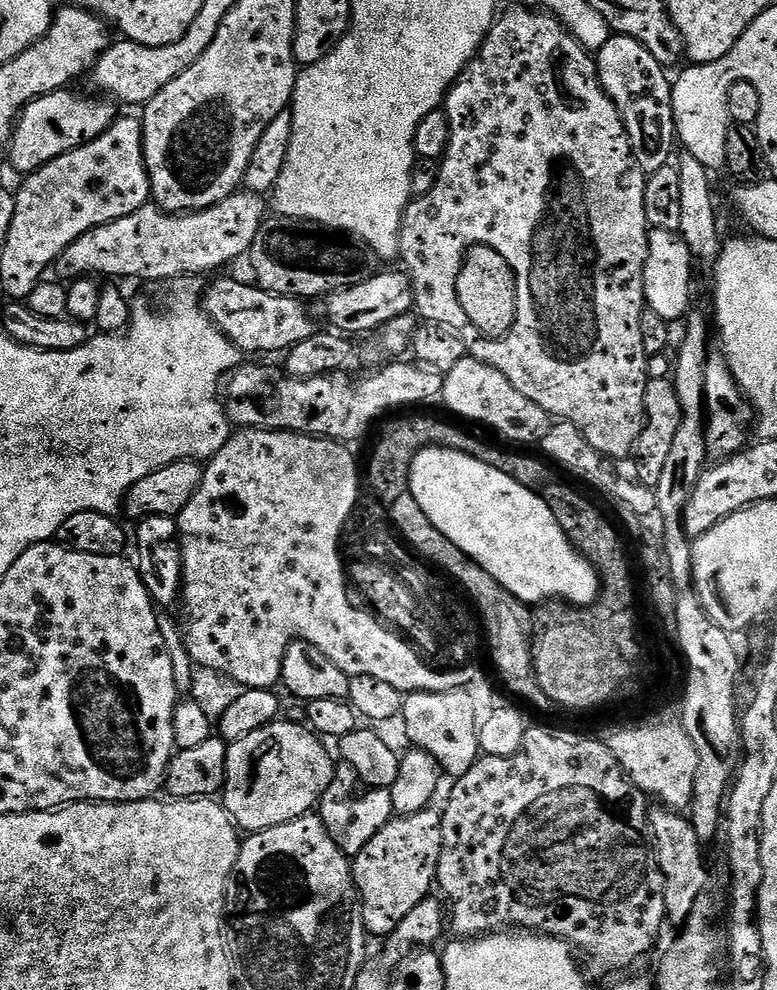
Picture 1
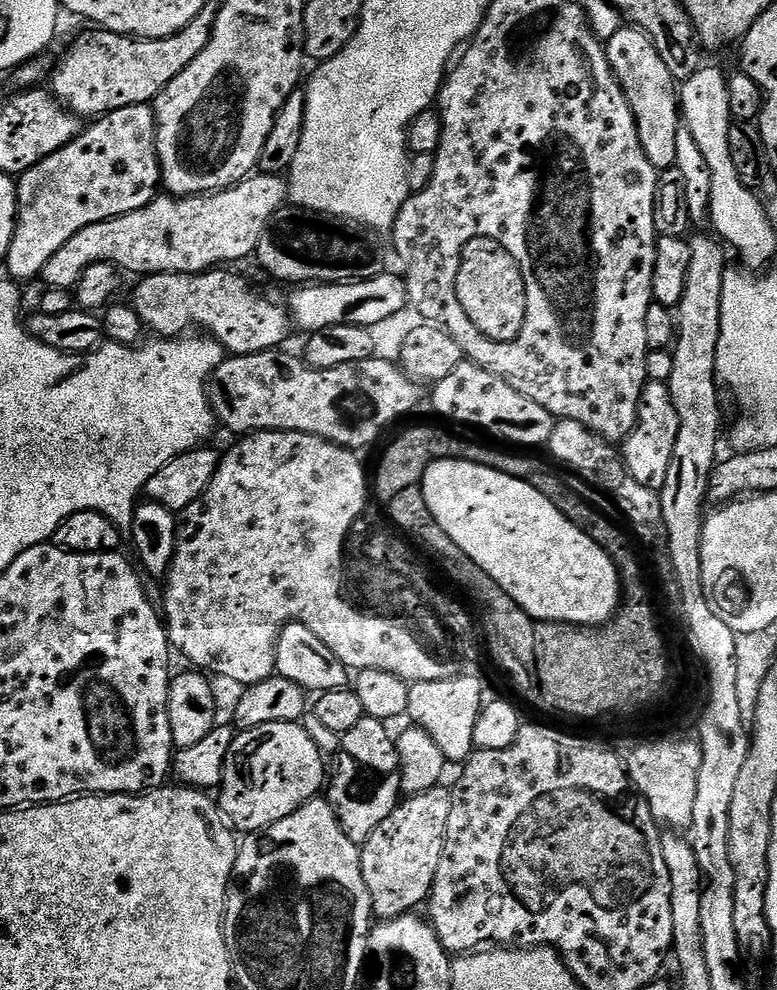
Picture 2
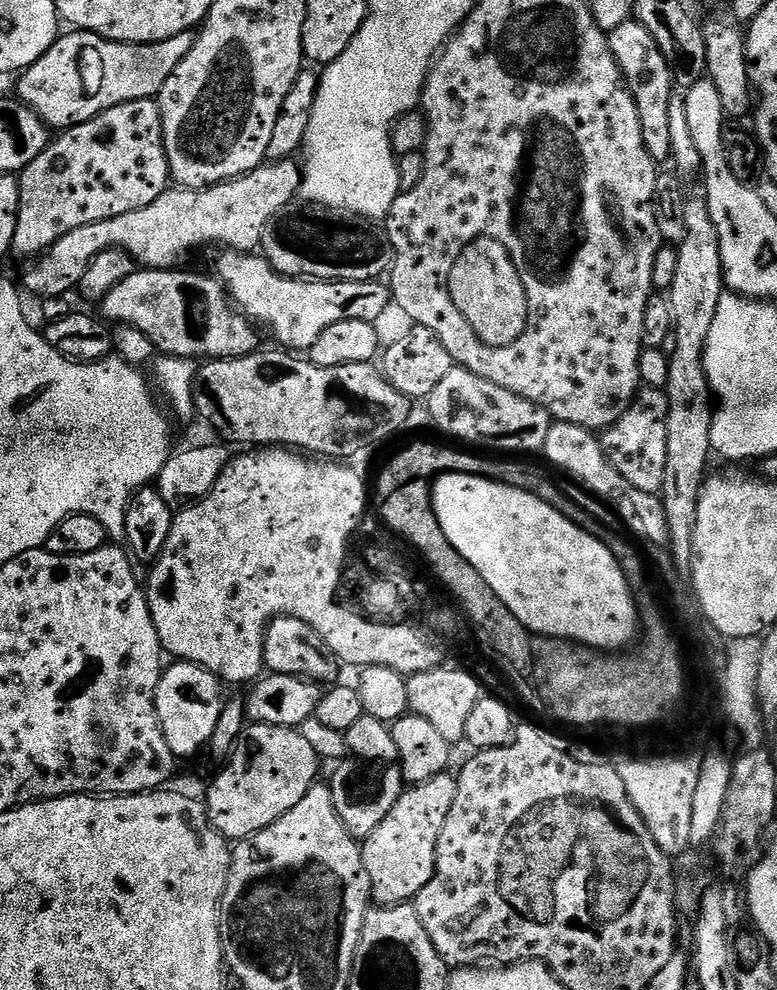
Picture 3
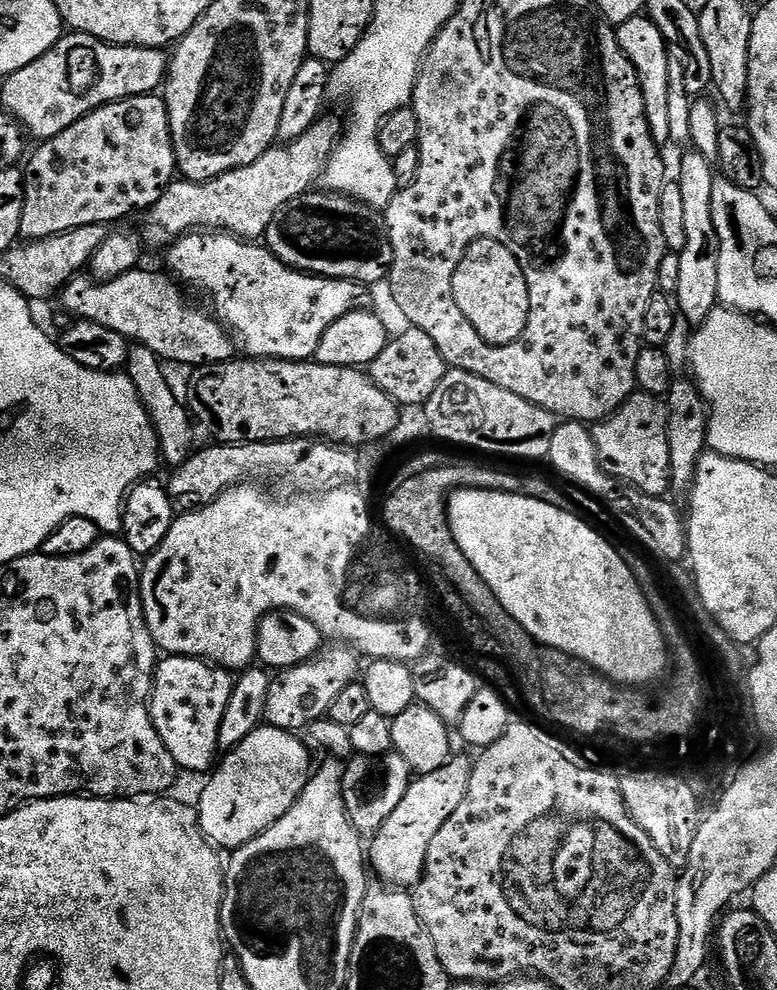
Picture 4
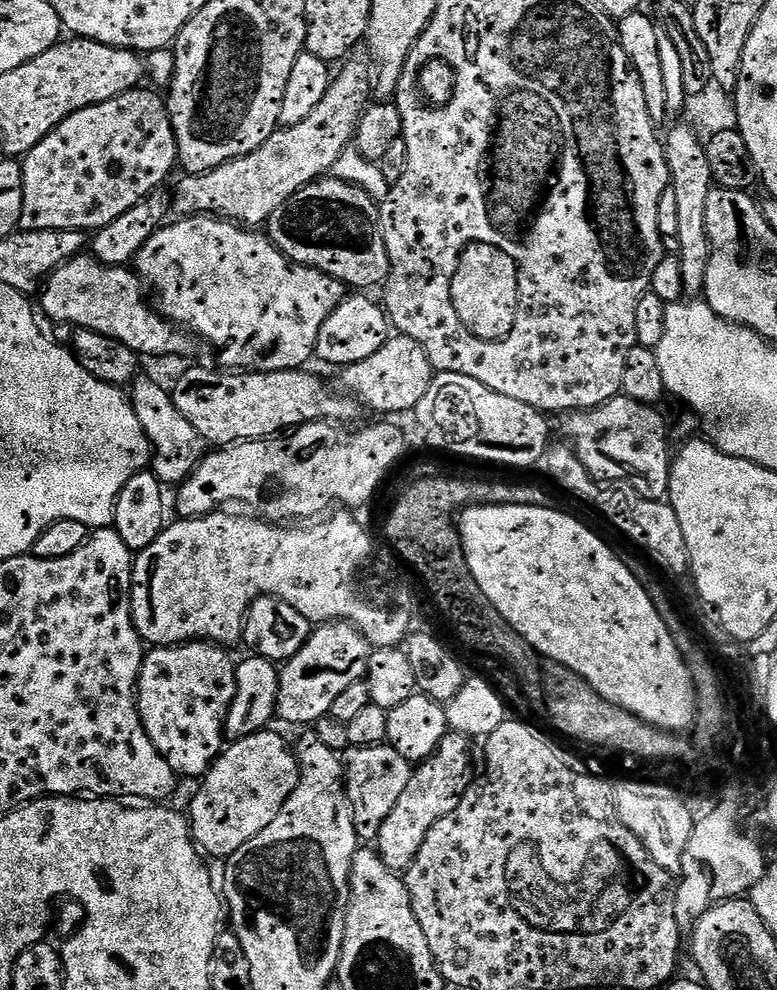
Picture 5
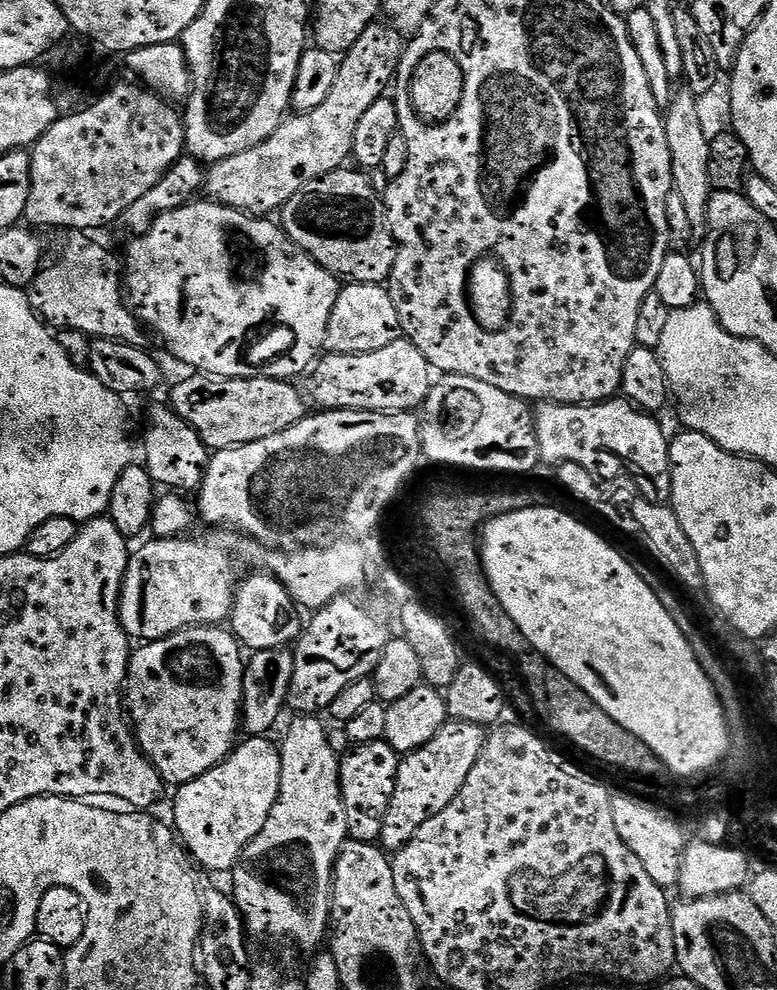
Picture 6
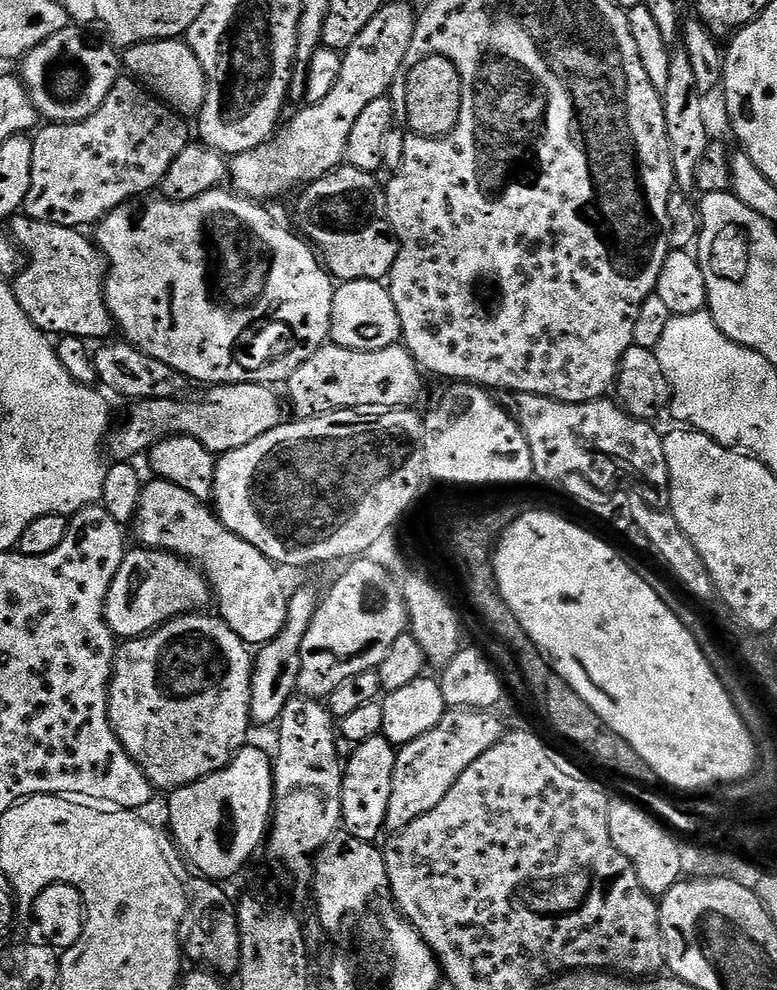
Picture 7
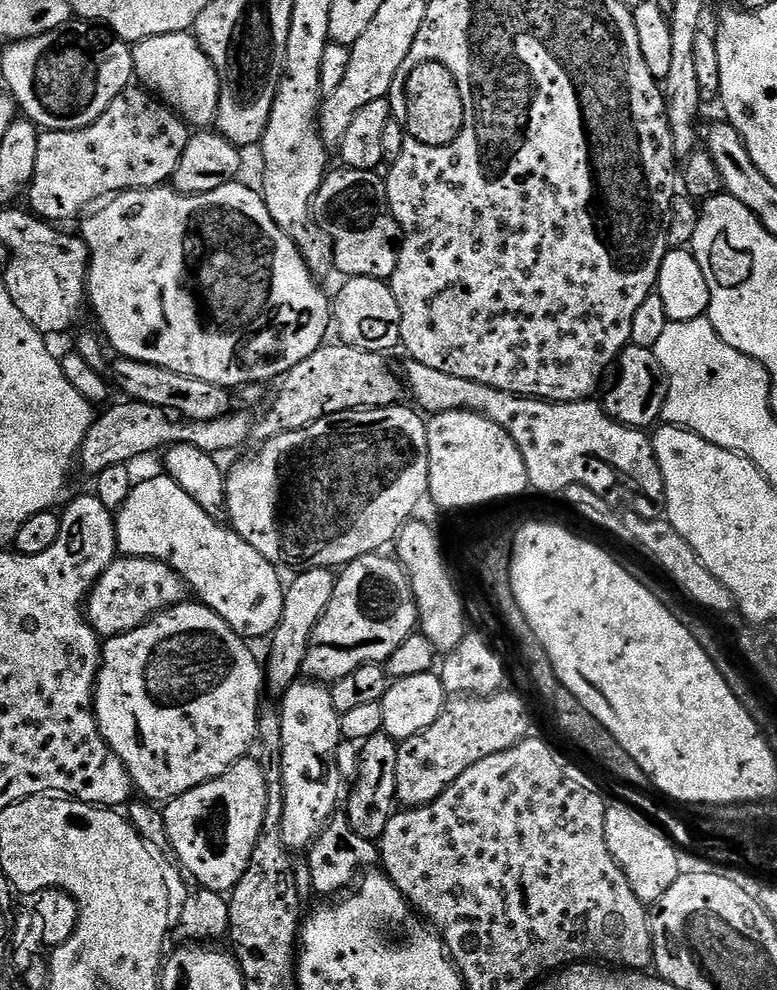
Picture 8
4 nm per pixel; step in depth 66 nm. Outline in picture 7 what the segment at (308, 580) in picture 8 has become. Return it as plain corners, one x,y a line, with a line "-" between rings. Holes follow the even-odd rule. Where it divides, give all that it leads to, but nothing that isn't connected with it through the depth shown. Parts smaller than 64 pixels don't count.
308,588
293,591
288,598
288,618
282,634
278,634
278,638
263,645
255,653
250,682
250,714
253,725
275,725
282,710
286,710
286,706
297,695
298,670
302,666
302,638
306,638
306,630
310,630
320,602
321,597
315,596

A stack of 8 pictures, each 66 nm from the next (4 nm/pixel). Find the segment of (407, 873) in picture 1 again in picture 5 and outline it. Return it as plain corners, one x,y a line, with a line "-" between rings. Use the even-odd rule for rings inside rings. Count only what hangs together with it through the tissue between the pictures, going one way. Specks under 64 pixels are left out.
449,731
442,738
436,753
419,761
410,782
406,782
406,790
402,790
398,804
394,810
390,810
386,822
382,822
382,830
374,841
382,862
386,862
386,866
395,872
403,873
411,866
426,834
430,832
430,826
458,806
462,794
468,789
470,773
473,771
472,744
473,741
461,732

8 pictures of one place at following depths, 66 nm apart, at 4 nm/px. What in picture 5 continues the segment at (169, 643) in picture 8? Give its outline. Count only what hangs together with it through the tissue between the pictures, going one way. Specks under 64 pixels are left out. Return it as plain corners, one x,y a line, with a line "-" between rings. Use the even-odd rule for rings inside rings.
202,640
156,646
145,655
138,685
140,721
177,777
203,777
226,744
224,719
236,693
236,664
221,645

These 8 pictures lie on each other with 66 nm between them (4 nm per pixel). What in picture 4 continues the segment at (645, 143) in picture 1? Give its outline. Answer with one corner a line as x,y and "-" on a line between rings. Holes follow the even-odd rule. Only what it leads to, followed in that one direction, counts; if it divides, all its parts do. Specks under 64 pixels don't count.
647,14
630,18
630,22
622,22
616,28
618,46
626,54
626,58
634,66
636,77
642,90
642,102
646,106
646,122
650,126
650,134
658,145
667,145
670,141
669,127
669,85
670,85
670,53
668,43
662,38
662,30

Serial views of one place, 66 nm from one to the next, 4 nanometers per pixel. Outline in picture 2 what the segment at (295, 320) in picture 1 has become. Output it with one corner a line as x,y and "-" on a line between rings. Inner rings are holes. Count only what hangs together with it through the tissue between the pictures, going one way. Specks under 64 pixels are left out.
223,267
212,269
210,272
200,272
196,276
190,274
154,274
145,276
139,281
140,285
132,292
130,306
149,333
160,338
180,338
197,324
211,339
217,340
222,345
225,353
234,356
249,356
259,352
270,352
279,349
280,344
288,340
288,335
294,332
294,324
289,313
280,308
272,300
263,300
255,296
248,289
248,284
240,276
235,276
232,270

